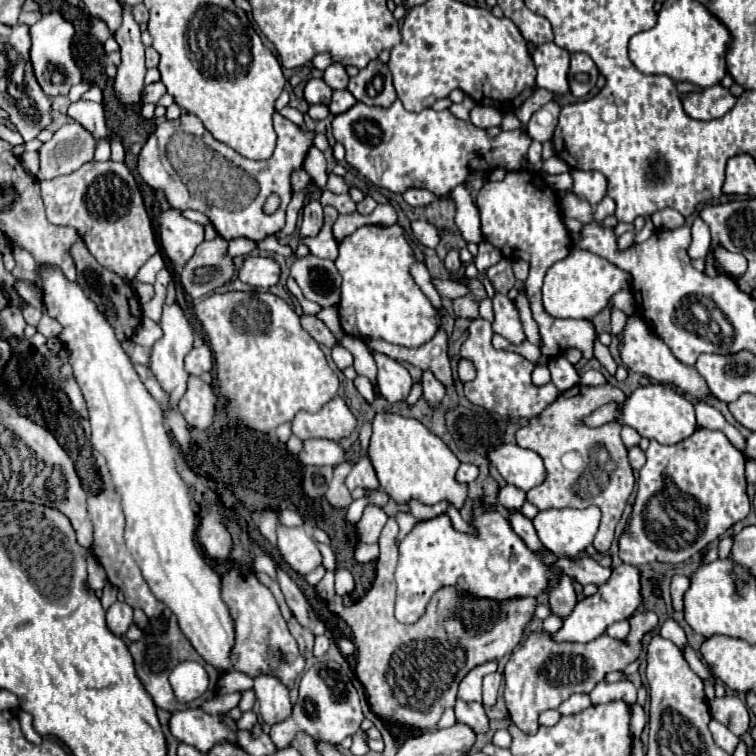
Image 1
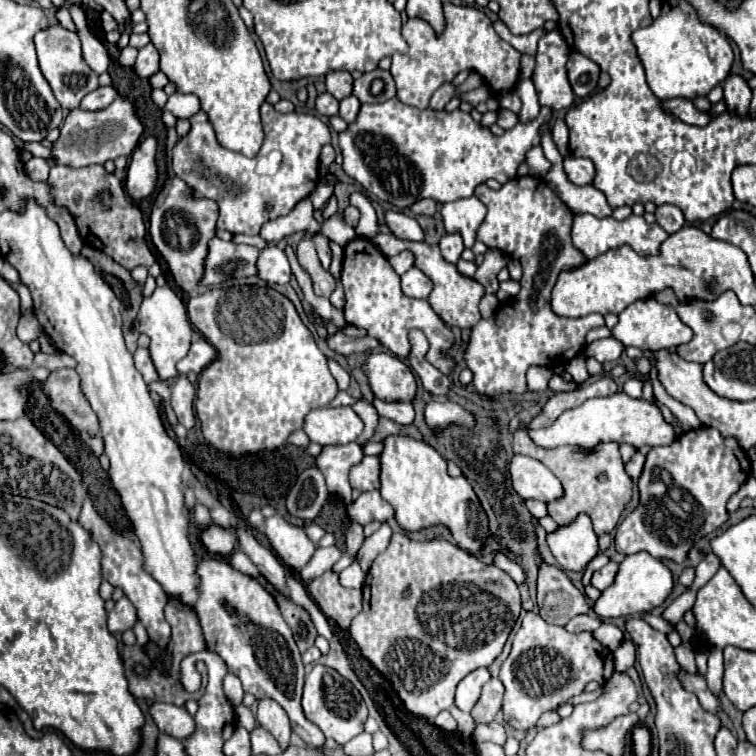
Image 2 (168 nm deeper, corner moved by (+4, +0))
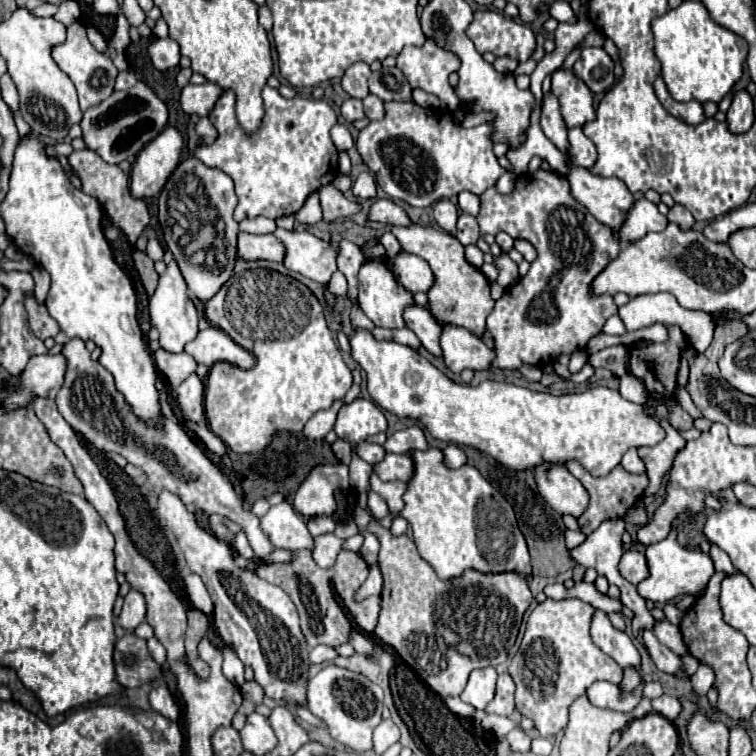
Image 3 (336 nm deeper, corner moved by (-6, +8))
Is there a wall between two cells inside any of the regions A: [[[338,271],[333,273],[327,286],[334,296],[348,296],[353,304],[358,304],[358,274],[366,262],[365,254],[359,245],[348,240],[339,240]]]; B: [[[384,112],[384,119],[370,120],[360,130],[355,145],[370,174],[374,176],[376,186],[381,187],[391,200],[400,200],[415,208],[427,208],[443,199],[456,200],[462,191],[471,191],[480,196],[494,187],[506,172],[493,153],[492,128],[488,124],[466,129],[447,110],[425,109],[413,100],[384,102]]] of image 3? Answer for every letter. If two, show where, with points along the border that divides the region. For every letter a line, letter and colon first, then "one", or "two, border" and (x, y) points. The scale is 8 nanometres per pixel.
A: two, border (338, 269), (346, 279), (347, 295)
B: one

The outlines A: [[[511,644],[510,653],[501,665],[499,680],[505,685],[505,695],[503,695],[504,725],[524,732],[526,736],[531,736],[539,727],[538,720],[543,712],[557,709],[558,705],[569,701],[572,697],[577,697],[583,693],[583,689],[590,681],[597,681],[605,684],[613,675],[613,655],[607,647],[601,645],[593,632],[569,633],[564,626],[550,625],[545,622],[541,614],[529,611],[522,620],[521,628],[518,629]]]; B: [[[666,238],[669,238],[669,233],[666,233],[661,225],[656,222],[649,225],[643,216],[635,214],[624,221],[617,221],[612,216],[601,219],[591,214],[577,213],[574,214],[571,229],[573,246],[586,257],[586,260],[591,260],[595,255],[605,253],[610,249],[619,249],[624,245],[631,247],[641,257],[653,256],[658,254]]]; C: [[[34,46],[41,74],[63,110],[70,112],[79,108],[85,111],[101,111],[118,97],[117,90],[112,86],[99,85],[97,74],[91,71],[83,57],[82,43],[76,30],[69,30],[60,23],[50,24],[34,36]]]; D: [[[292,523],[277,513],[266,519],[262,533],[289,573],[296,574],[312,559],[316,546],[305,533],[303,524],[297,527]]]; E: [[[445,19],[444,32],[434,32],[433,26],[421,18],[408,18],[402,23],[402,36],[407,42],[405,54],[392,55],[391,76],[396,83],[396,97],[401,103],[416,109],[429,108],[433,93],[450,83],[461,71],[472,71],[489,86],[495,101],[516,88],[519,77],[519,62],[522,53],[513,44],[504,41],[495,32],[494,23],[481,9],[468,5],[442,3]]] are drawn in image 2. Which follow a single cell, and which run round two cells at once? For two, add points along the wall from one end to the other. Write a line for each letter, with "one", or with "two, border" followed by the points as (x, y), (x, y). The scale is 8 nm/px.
A: one
B: one
C: two, border (99, 85), (97, 88), (89, 91), (79, 101), (78, 107)
D: one
E: one

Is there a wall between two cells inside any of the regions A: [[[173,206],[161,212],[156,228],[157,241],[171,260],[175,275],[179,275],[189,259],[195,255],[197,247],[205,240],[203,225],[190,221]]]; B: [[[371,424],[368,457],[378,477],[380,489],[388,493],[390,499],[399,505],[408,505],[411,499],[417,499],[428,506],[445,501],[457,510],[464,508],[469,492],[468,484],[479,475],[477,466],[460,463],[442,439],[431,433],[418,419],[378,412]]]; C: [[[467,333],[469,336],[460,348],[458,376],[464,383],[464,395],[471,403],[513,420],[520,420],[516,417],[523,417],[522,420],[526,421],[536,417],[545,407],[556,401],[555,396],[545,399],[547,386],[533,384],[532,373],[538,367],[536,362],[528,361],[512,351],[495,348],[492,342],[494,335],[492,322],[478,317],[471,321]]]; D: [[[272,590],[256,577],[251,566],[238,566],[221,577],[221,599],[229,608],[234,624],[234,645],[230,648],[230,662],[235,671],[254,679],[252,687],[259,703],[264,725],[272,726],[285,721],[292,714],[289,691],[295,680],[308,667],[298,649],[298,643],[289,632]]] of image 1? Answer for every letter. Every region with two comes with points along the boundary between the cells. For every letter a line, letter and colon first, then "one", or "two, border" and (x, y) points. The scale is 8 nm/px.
A: one
B: two, border (460, 463), (455, 471), (455, 478), (459, 482), (467, 484)
C: two, border (461, 358), (466, 359), (475, 370), (475, 375), (472, 379), (464, 384)
D: two, border (254, 680), (258, 675), (268, 674), (274, 676), (289, 690)

